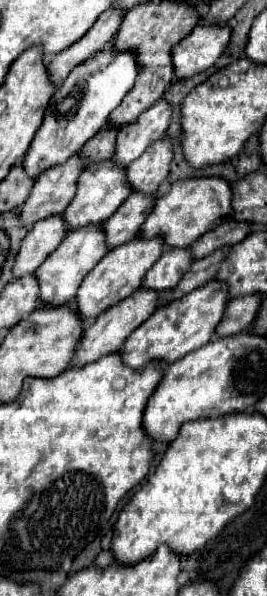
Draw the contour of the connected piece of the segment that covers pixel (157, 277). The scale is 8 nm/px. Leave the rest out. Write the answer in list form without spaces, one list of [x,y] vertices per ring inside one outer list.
[[[173,248],[173,250],[165,250],[159,260],[147,270],[141,288],[147,290],[157,290],[157,292],[165,292],[171,290],[181,276],[189,270],[189,266],[195,260],[191,258],[189,250],[181,250],[181,248]]]

